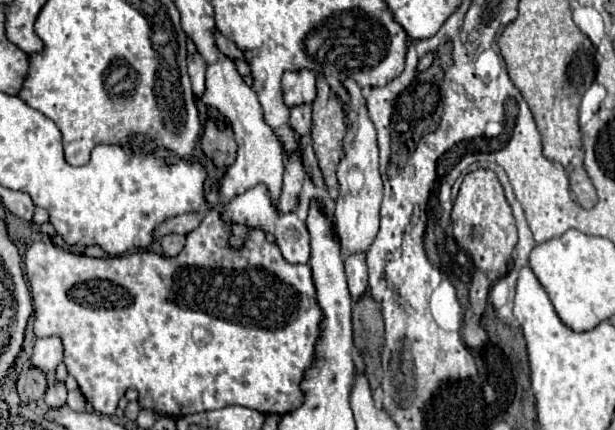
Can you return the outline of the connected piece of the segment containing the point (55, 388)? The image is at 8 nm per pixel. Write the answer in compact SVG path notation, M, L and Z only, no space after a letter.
M49 374L49 386L47 386L45 394L43 394L43 400L47 404L51 404L51 406L61 406L61 404L65 404L65 398L67 398L65 384L63 382L57 382L53 378L53 374Z

